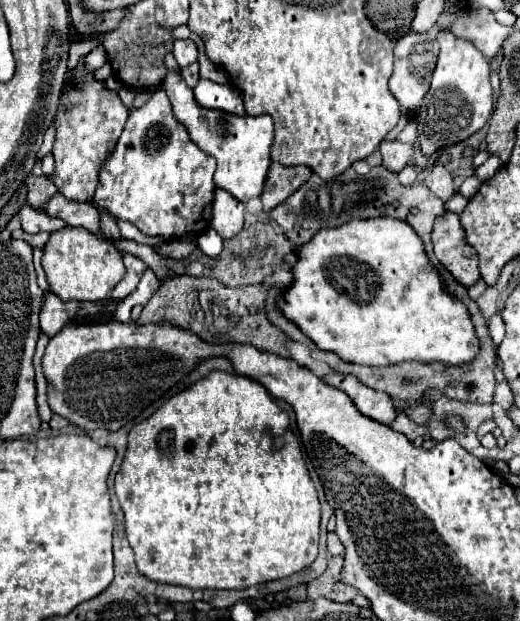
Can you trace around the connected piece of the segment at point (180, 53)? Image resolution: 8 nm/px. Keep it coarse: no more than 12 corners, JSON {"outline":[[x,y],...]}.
{"outline":[[174,40],[172,52],[180,68],[198,60],[194,40]]}

